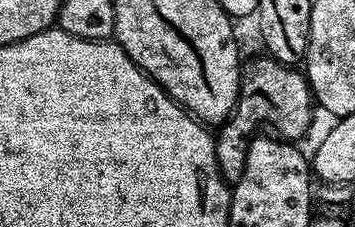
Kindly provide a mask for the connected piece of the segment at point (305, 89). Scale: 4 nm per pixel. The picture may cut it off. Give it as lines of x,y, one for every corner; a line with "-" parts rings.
269,57
250,59
247,63
245,60
240,71
236,105
230,110
228,118
222,120
214,135
216,161
222,178
230,185
240,181
250,140
262,129
258,127
267,123
270,127
278,127
277,134
281,138
302,141
298,139
305,137
306,130
314,119
314,111
316,112
314,95
310,92
310,83
301,70

